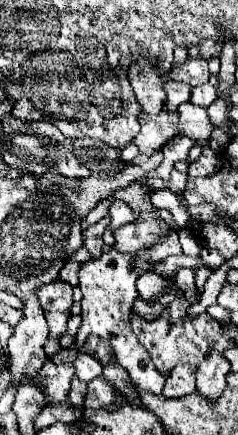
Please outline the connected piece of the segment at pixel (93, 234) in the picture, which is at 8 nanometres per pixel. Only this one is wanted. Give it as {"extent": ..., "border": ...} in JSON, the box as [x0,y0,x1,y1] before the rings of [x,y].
{"extent":[83,216,109,260],"border":[[[109,216],[101,218],[97,224],[89,226],[89,228],[83,232],[83,236],[85,236],[85,248],[91,252],[91,256],[93,256],[95,260],[101,256],[101,246],[103,246],[101,236],[103,236],[103,230],[107,228],[107,224],[109,224]]]}

